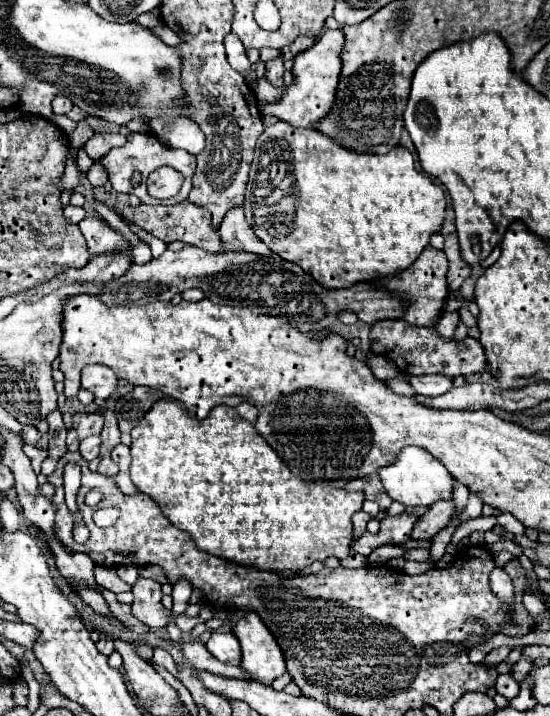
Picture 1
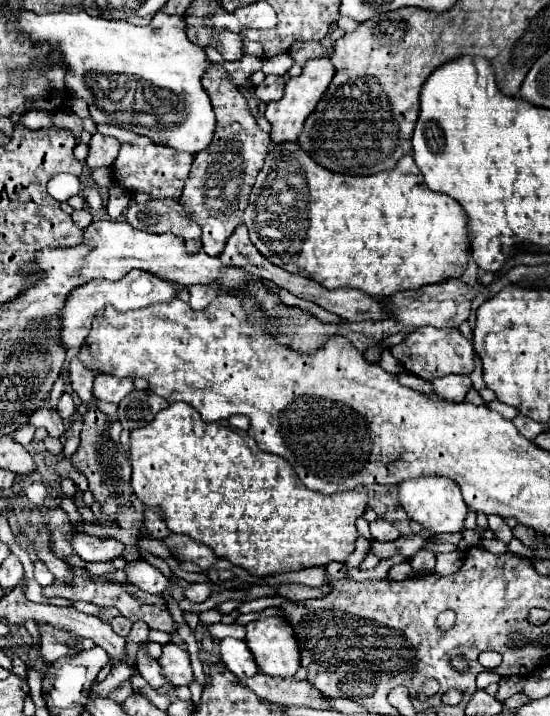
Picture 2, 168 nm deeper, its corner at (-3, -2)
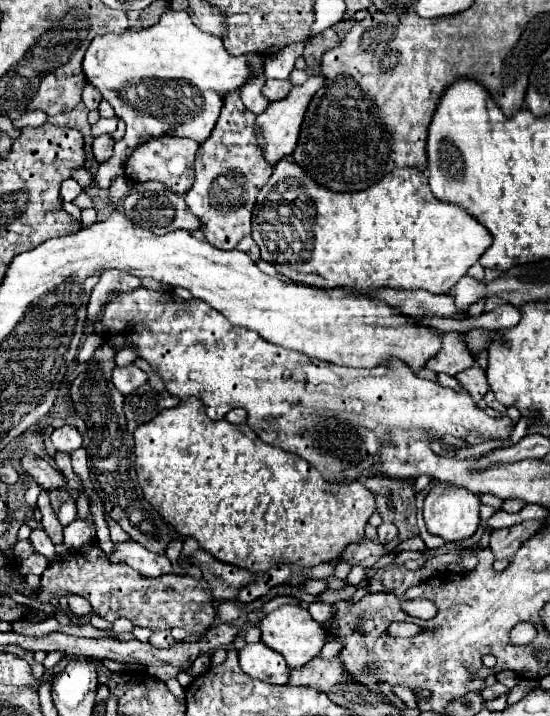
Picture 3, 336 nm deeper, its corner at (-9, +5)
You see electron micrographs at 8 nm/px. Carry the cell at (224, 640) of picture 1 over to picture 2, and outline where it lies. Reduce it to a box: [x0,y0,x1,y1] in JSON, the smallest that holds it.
[219,637,259,677]

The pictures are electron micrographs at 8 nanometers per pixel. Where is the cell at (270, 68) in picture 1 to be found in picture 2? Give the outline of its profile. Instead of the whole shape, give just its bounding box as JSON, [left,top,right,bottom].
[255,75,285,103]

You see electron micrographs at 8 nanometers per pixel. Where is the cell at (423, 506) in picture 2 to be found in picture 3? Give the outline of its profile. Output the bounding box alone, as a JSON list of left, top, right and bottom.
[423,482,481,542]

